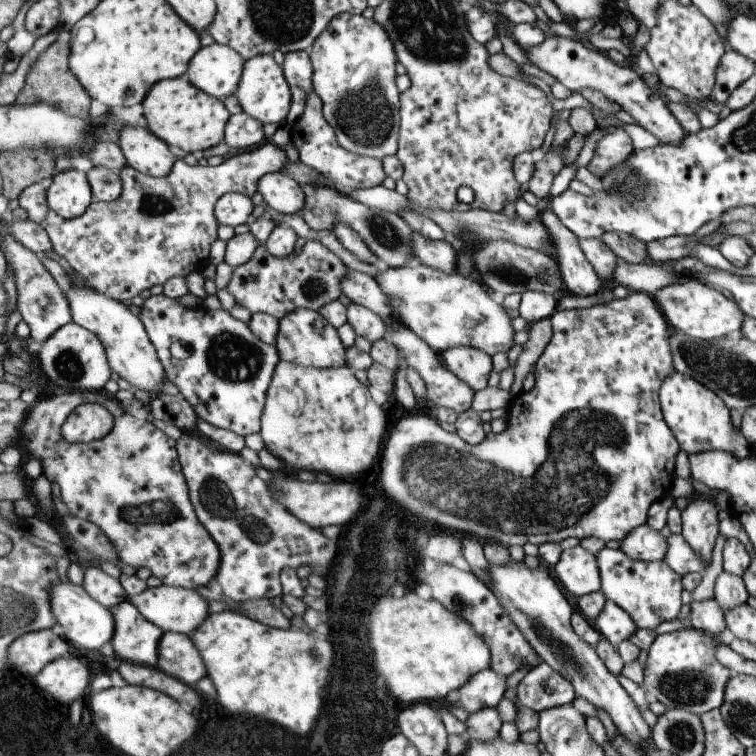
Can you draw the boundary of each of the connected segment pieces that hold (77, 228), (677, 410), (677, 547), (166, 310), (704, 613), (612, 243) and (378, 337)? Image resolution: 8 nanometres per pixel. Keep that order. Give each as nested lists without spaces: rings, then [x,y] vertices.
[[[270,139],[250,152],[239,151],[217,167],[189,166],[179,159],[172,174],[153,177],[142,174],[131,166],[119,172],[124,190],[117,201],[95,202],[80,218],[64,221],[59,226],[48,226],[47,232],[56,254],[64,257],[70,266],[89,282],[91,287],[116,300],[127,302],[155,285],[165,285],[174,277],[189,277],[209,260],[209,250],[217,242],[218,221],[216,207],[229,192],[239,192],[252,197],[258,191],[261,178],[284,170],[288,164],[285,150]]]
[[[674,370],[661,386],[660,402],[666,426],[676,436],[681,450],[687,455],[724,451],[737,459],[743,459],[752,454],[752,447],[740,436],[738,428],[731,427],[730,410],[726,404],[693,378]]]
[[[671,534],[666,538],[665,563],[681,577],[688,573],[703,574],[709,565],[701,559],[680,535]]]
[[[164,293],[145,300],[139,316],[156,347],[158,358],[164,364],[168,378],[180,387],[182,395],[200,418],[245,438],[260,433],[268,391],[272,389],[276,369],[281,362],[275,345],[270,346],[260,340],[247,321],[241,318],[237,320],[223,308],[215,311],[206,310],[203,306],[185,308],[177,299],[168,298]]]
[[[713,598],[704,602],[689,602],[689,605],[691,628],[711,638],[717,638],[725,630],[722,611]]]
[[[610,231],[602,237],[602,240],[619,259],[635,265],[649,262],[647,243],[634,238],[631,234],[625,234],[622,231]]]
[[[349,304],[348,320],[357,336],[367,338],[371,343],[381,341],[389,334],[389,328],[381,316],[364,305]]]

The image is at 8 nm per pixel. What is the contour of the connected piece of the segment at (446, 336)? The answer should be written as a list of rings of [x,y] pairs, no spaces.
[[[421,263],[415,268],[391,269],[382,266],[376,280],[388,294],[403,325],[413,330],[432,350],[440,354],[449,348],[462,345],[476,347],[492,356],[499,352],[507,353],[516,345],[515,336],[518,332],[515,332],[515,328],[513,328],[513,320],[509,316],[509,312],[502,306],[501,301],[495,298],[492,290],[477,279],[473,280],[459,272],[448,274]]]

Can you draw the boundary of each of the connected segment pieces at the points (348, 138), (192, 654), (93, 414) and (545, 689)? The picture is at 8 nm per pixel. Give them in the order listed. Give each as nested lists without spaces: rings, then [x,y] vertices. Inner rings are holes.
[[[350,13],[333,18],[309,51],[314,67],[314,91],[324,103],[325,119],[332,124],[341,146],[354,154],[384,161],[400,150],[401,104],[397,88],[396,46],[373,18]]]
[[[172,631],[160,643],[158,668],[190,686],[208,677],[204,656],[191,636]]]
[[[88,403],[70,411],[62,427],[62,436],[69,443],[91,443],[106,438],[114,428],[115,418],[106,407]]]
[[[544,662],[531,669],[517,687],[518,700],[539,713],[575,703],[577,696],[574,685]]]

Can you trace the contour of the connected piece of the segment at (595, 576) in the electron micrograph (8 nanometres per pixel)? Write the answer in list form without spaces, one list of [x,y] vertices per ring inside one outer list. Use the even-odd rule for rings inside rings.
[[[580,545],[564,550],[553,570],[565,590],[577,599],[602,591],[598,556]]]

